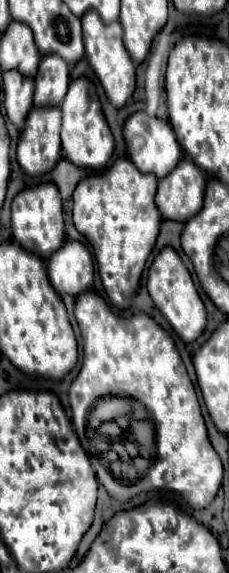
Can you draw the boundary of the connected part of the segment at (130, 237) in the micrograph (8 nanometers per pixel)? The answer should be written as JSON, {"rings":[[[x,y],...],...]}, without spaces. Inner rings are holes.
{"rings":[[[118,158],[104,174],[94,174],[94,176],[84,178],[76,186],[74,196],[72,196],[74,198],[74,208],[72,208],[74,226],[92,246],[108,300],[118,310],[126,310],[130,306],[132,296],[136,294],[142,270],[146,266],[146,260],[158,238],[158,228],[160,228],[162,218],[154,204],[156,186],[158,186],[158,178],[154,174],[140,174],[140,170],[136,170],[136,166],[128,158]]]}

